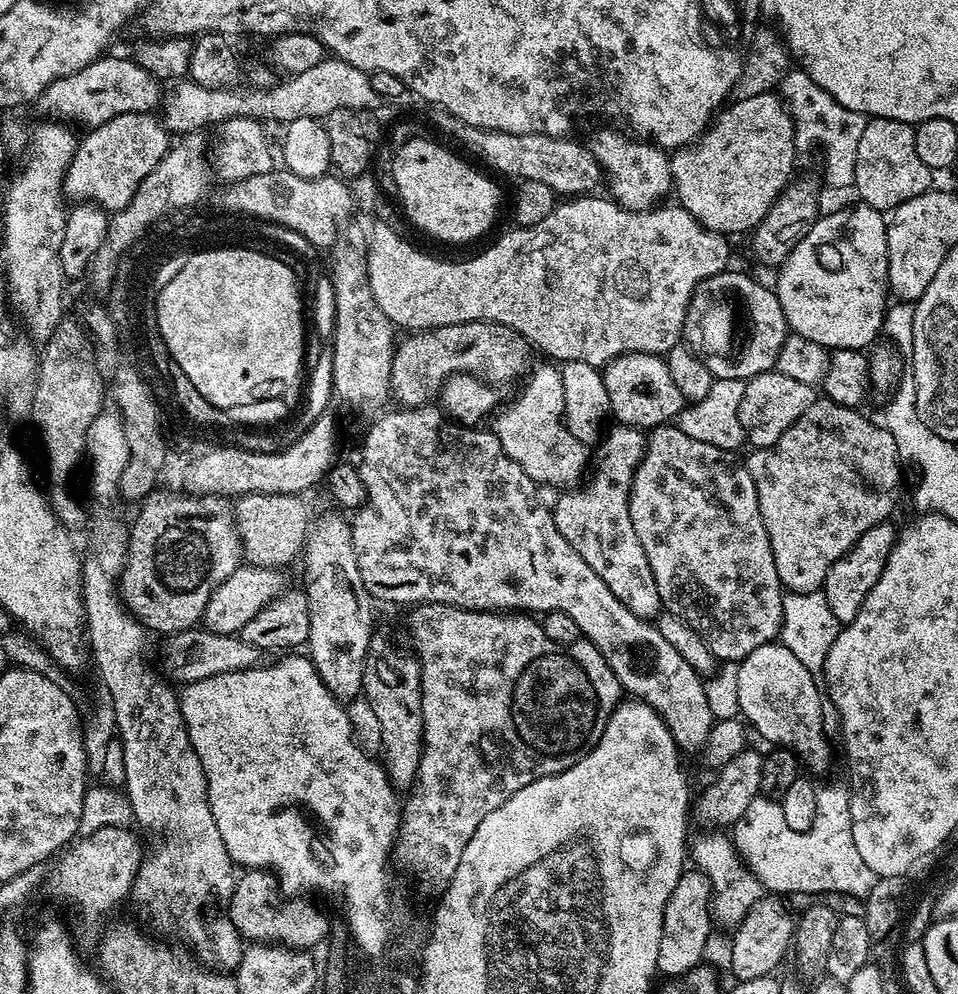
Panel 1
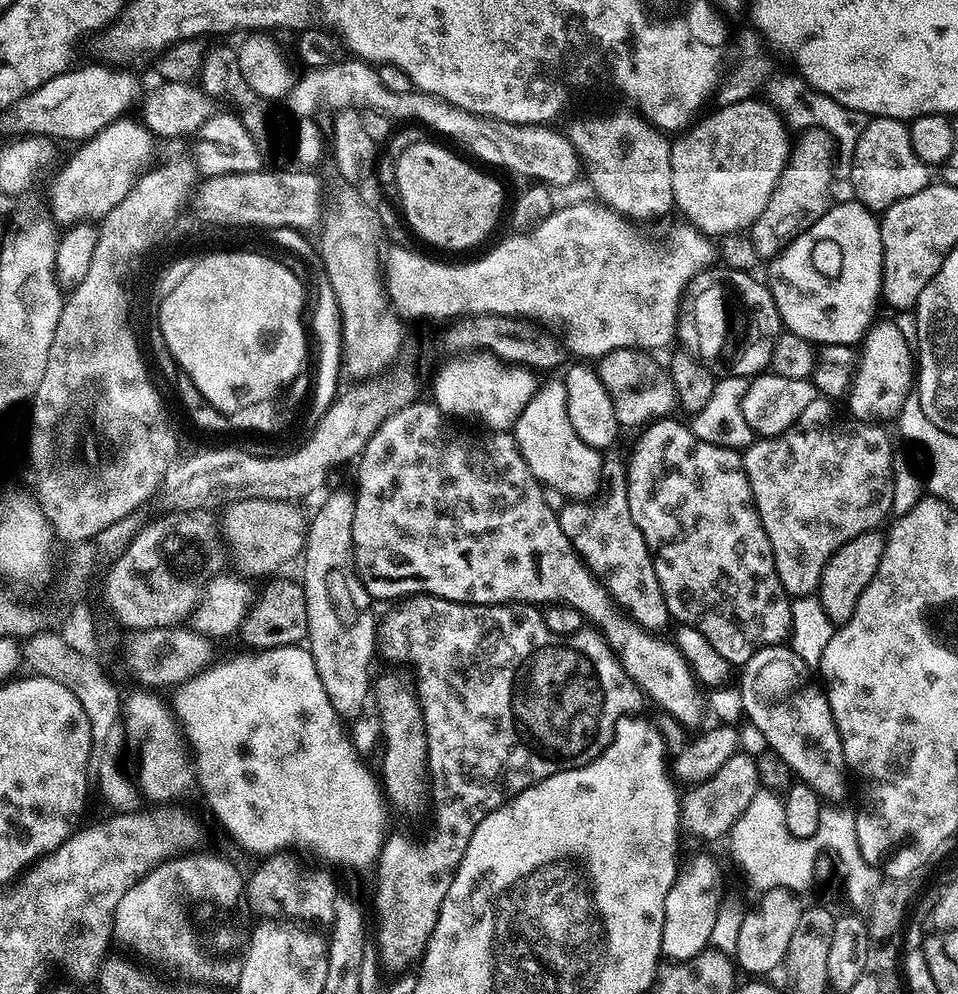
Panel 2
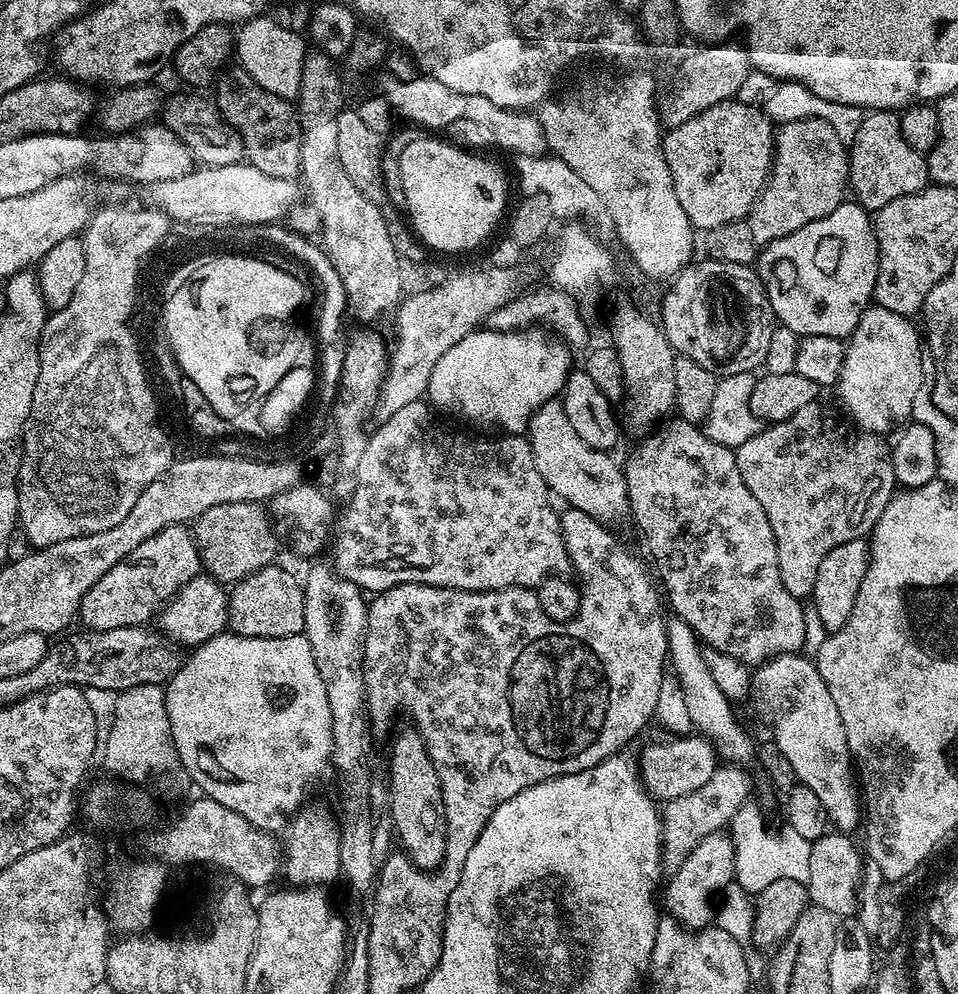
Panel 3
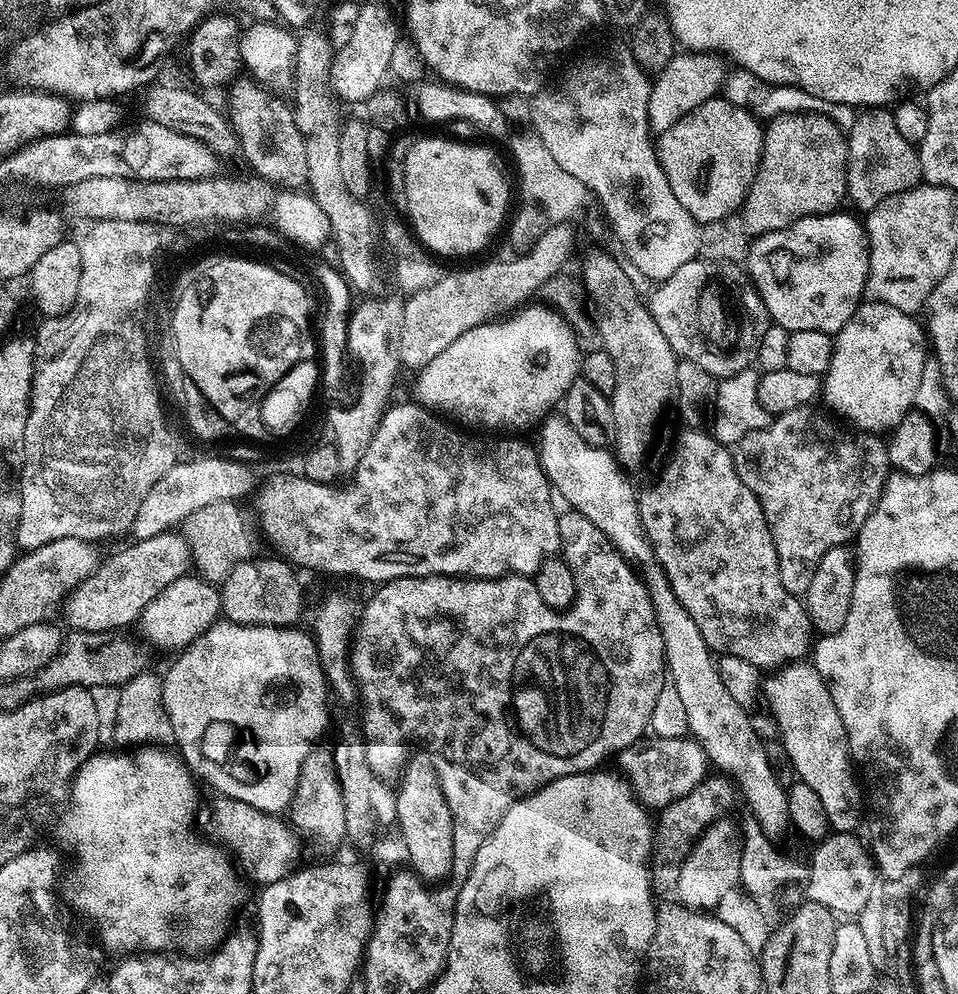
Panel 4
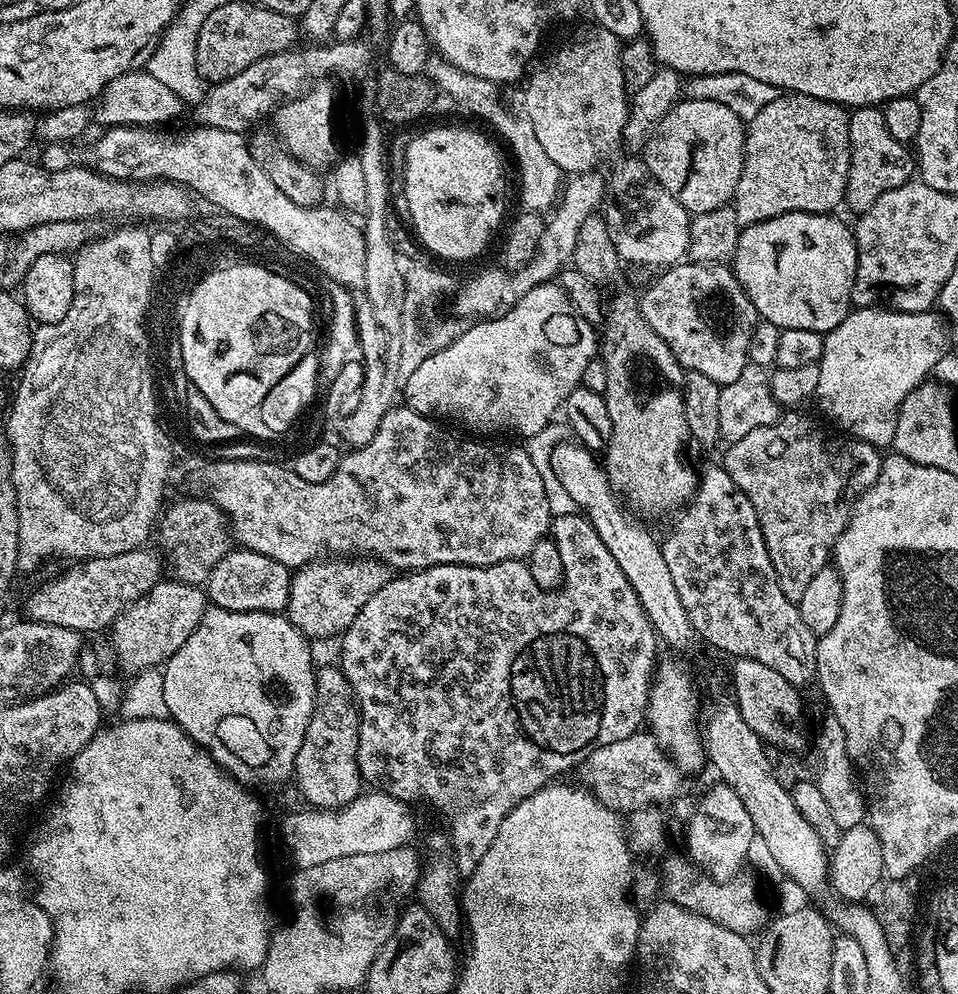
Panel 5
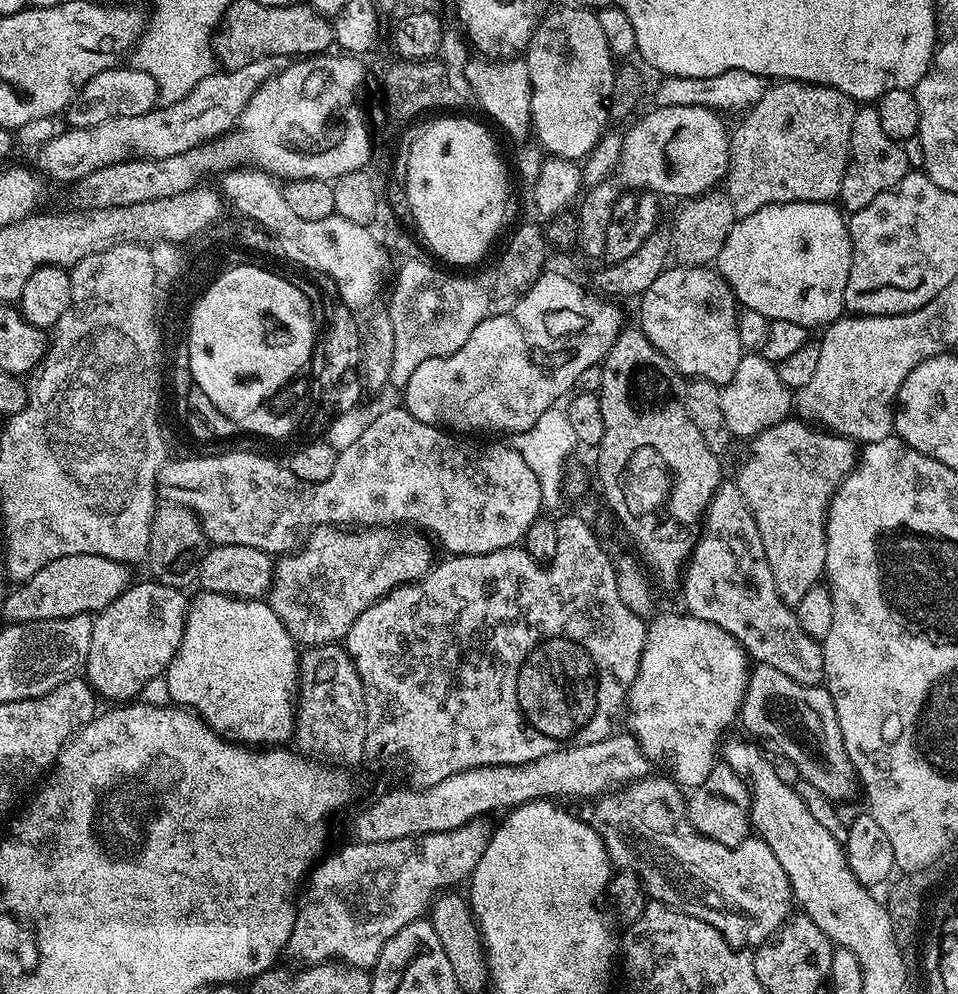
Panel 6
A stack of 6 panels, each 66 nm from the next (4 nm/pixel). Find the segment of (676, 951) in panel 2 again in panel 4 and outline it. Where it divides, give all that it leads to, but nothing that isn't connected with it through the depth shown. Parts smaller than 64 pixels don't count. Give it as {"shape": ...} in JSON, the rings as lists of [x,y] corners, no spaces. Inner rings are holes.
{"shape":[[[717,818],[700,833],[691,854],[678,874],[675,899],[687,908],[715,910],[720,896],[740,884],[740,848],[742,832],[725,818]]]}

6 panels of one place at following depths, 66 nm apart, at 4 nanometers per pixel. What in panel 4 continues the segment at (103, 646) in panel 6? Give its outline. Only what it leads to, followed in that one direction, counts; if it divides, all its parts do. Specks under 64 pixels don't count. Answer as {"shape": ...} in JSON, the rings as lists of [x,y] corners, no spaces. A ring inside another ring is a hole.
{"shape":[[[185,574],[166,590],[158,594],[142,610],[138,621],[138,629],[156,648],[161,648],[164,652],[179,653],[181,650],[193,644],[208,629],[211,624],[217,623],[221,615],[220,594],[215,584],[207,584],[201,580],[199,575]]]}

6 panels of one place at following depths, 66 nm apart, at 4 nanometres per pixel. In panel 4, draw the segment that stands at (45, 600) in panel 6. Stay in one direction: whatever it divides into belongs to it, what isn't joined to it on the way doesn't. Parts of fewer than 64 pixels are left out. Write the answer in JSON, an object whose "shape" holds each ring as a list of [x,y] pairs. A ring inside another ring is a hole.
{"shape":[[[179,531],[163,532],[154,538],[136,540],[129,548],[114,553],[105,564],[103,561],[94,575],[88,576],[77,588],[68,593],[66,603],[63,605],[64,616],[69,624],[67,627],[78,632],[110,632],[124,630],[127,624],[135,625],[144,607],[154,598],[158,598],[158,594],[166,590],[170,582],[182,578],[189,568],[190,549]]]}

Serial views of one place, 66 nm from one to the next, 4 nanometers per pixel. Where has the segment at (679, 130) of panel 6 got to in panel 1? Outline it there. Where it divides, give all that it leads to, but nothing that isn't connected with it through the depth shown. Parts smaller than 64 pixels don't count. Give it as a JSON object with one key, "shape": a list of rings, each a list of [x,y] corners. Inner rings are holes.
{"shape":[[[775,91],[758,94],[758,98],[732,100],[697,140],[671,153],[672,187],[680,199],[679,207],[712,232],[751,233],[788,187],[796,147],[792,115]]]}

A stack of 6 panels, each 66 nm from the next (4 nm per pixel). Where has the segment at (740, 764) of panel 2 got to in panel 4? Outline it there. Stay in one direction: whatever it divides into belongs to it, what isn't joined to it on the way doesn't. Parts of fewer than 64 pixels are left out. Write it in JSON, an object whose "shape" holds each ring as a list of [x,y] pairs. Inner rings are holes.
{"shape":[[[712,774],[698,786],[694,786],[690,794],[659,809],[660,821],[657,819],[654,824],[654,832],[658,839],[652,845],[650,857],[650,884],[657,893],[675,893],[678,874],[696,845],[700,833],[721,815],[720,808],[726,807],[731,802],[732,796],[734,797],[732,781],[723,774]]]}

